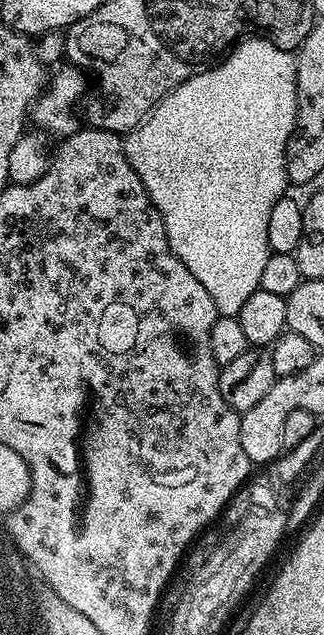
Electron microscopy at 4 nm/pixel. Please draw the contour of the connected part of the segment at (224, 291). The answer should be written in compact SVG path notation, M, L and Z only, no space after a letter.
M246 37L241 40L223 58L206 71L199 75L186 79L179 85L173 87L163 99L158 102L153 111L125 136L126 156L136 169L152 205L160 213L164 221L164 229L168 233L170 247L188 265L188 273L208 289L212 301L216 305L219 315L232 315L237 317L244 301L252 297L260 289L260 277L263 276L264 265L267 264L272 254L268 245L268 217L272 213L272 205L280 201L287 194L288 180L286 178L286 146L290 140L290 135L294 131L296 121L296 109L298 108L298 94L296 93L296 59L291 52L280 49L265 37Z

